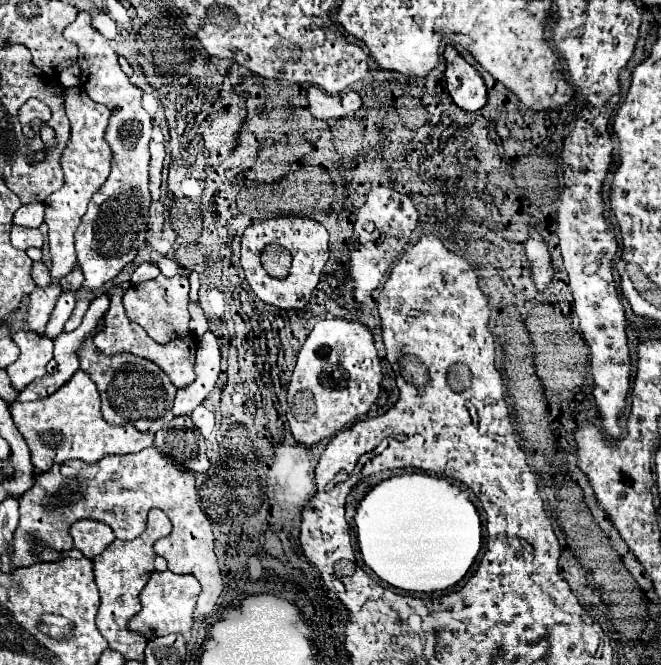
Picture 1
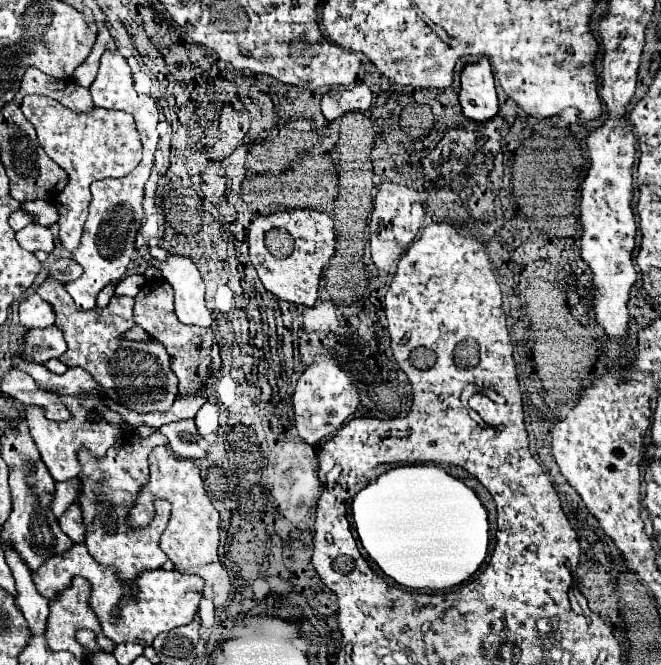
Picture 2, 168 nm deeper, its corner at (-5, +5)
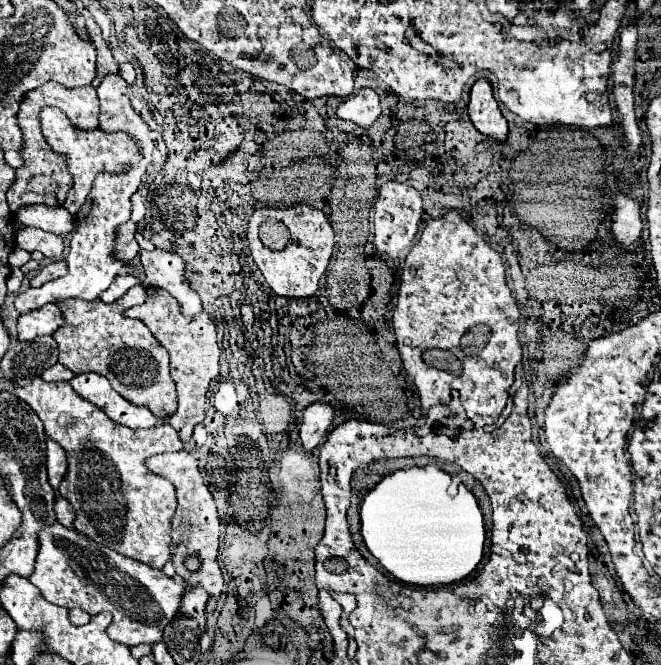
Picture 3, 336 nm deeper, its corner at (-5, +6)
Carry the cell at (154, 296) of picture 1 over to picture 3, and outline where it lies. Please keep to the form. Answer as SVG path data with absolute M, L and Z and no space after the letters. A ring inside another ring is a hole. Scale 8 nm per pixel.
M147 287L147 301L139 307L127 309L125 317L143 321L153 333L153 337L169 353L171 377L179 393L179 411L177 415L169 417L169 425L179 433L179 439L187 443L193 433L193 427L205 419L205 393L211 379L217 377L219 373L219 347L217 347L215 323L209 319L205 311L201 311L197 317L185 317L175 297L165 293L165 289L153 289L153 287Z

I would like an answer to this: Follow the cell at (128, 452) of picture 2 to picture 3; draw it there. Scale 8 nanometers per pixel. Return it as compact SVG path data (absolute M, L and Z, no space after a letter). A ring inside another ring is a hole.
M35 377L33 383L17 387L15 395L35 409L47 437L67 453L67 473L59 485L59 495L75 509L73 527L125 557L161 569L171 559L171 519L177 509L177 497L175 485L151 473L145 461L157 453L181 451L183 443L177 431L171 425L155 425L151 429L117 425L63 381L47 383Z

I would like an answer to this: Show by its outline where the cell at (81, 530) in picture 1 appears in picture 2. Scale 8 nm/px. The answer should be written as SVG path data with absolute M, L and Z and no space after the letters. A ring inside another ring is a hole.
M71 504L71 506L69 506L69 510L59 518L59 526L61 526L61 530L63 530L73 542L83 542L83 540L85 540L87 526L85 526L85 520L83 520L83 514L81 514L79 504Z

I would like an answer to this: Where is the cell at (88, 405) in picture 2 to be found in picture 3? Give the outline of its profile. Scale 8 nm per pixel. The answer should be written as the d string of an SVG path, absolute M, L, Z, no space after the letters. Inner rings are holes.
M47 439L47 477L53 489L59 487L65 471L67 471L65 451L59 447L59 443Z

